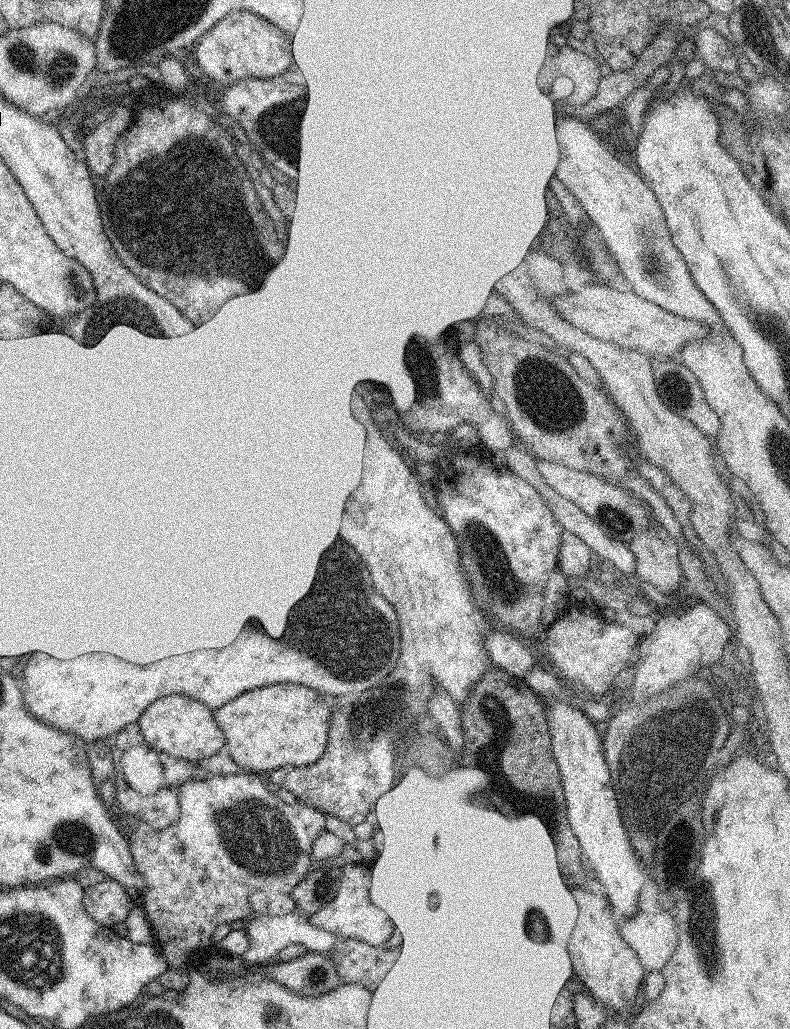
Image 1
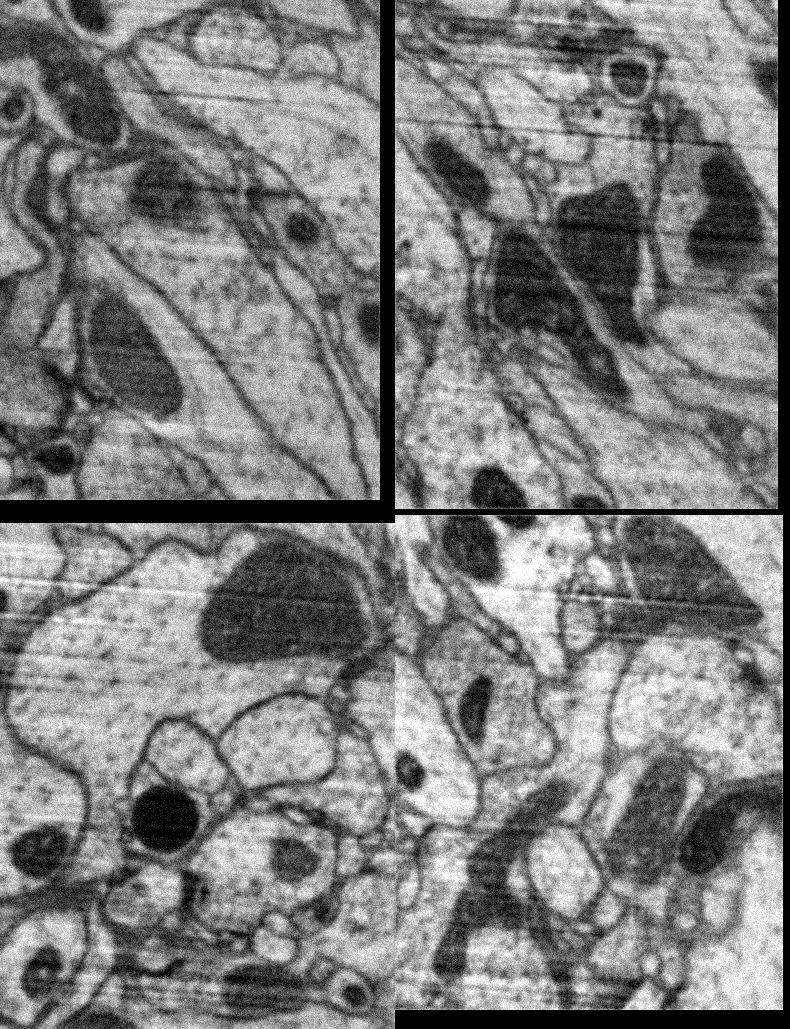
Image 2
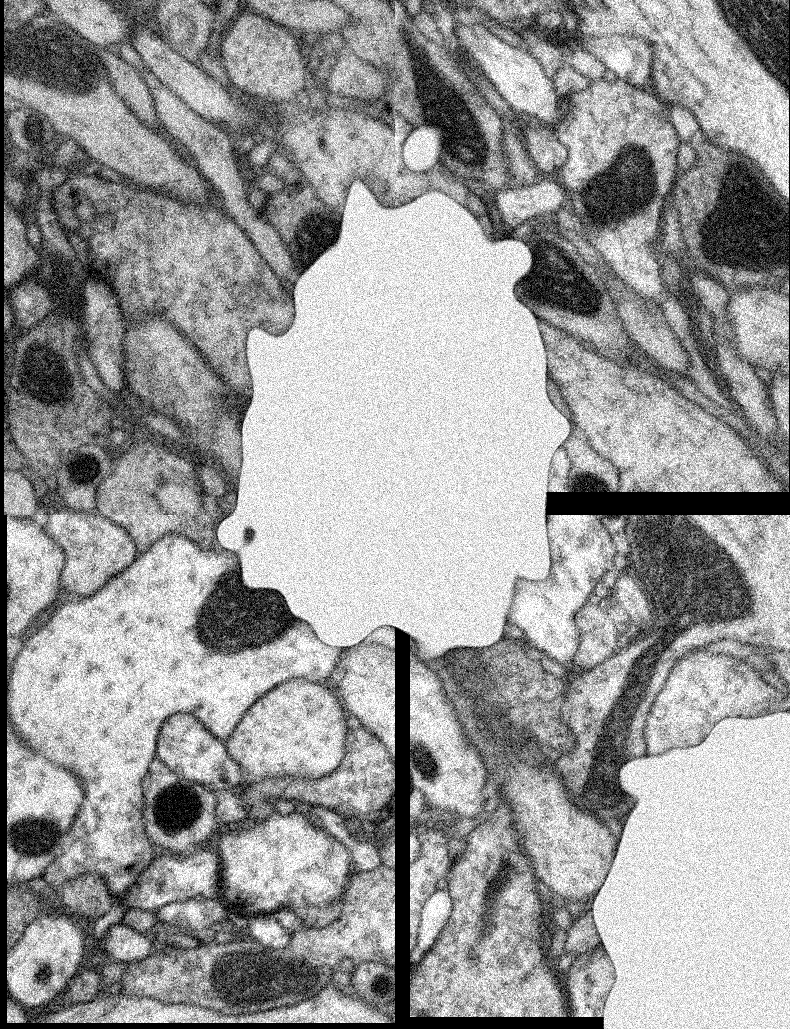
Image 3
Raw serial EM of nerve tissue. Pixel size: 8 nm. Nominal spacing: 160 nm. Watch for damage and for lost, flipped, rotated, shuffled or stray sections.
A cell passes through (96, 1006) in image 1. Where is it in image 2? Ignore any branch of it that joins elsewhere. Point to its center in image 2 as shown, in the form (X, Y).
(41, 954)

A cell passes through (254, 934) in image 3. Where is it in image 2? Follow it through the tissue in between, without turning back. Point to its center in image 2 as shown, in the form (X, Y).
(278, 950)

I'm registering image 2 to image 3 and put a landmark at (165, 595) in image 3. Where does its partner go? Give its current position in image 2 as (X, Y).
(158, 610)

